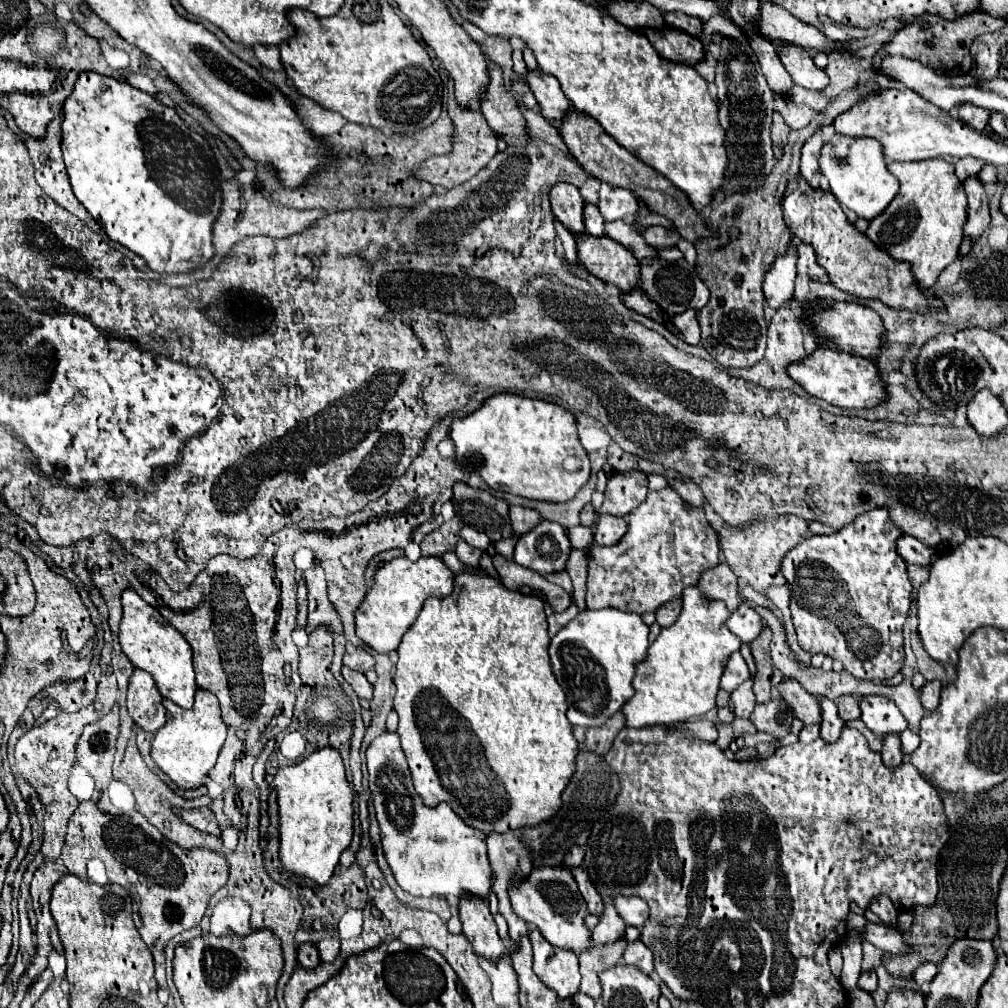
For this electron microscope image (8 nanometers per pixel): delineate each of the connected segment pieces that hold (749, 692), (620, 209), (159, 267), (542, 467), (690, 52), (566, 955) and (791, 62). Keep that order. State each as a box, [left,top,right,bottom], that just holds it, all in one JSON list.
[[731,680,755,718],[597,182,639,224],[63,72,221,274],[449,394,589,500],[643,28,703,66],[529,928,579,998],[779,46,829,90]]

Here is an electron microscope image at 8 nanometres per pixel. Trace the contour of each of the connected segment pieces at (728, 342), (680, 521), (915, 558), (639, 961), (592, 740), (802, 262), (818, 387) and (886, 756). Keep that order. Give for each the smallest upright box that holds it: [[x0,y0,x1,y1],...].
[[695,82,883,368],[587,488,719,612],[897,536,935,564],[623,940,655,974],[587,712,625,754],[797,244,827,278],[789,348,887,408],[883,736,903,768]]

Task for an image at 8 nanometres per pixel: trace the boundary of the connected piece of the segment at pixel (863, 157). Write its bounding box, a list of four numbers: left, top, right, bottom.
[819,134,899,220]

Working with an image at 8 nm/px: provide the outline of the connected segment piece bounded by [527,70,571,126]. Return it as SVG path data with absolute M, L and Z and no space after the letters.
M535 70L535 72L529 72L527 82L529 82L531 90L535 92L543 118L549 124L559 126L563 122L563 118L567 116L567 112L571 110L571 104L569 104L567 96L561 92L561 86L557 84L557 80L553 76L545 76L539 70Z

